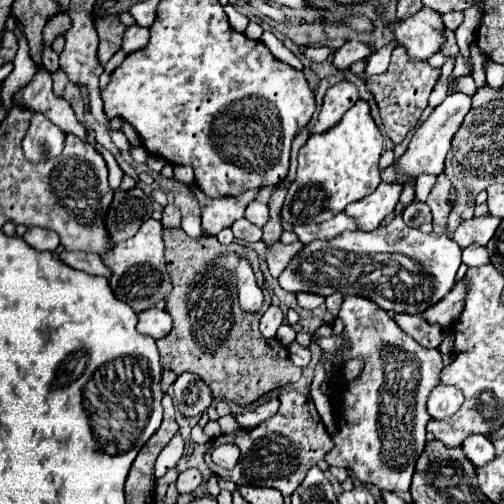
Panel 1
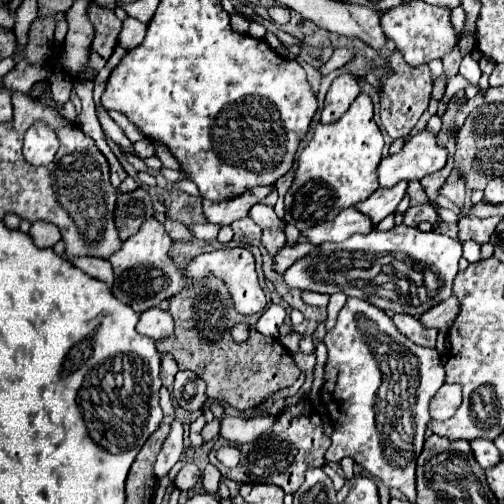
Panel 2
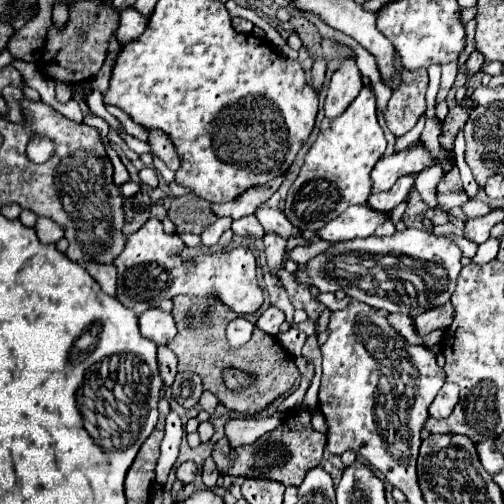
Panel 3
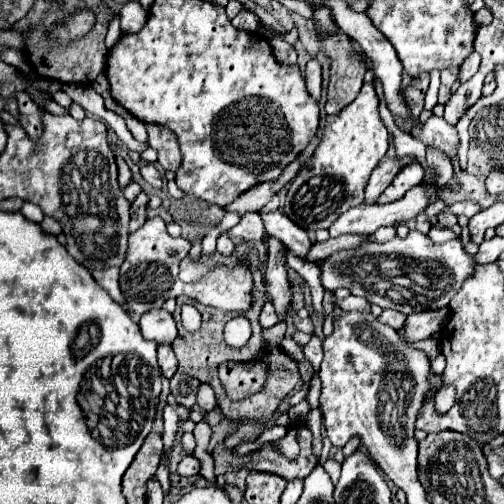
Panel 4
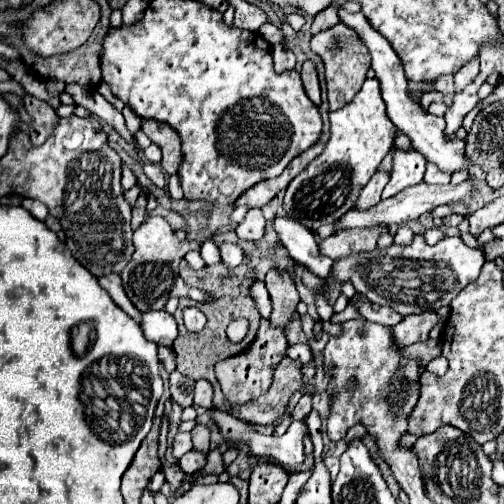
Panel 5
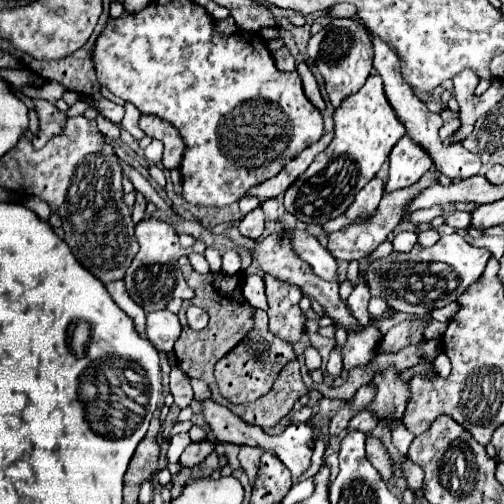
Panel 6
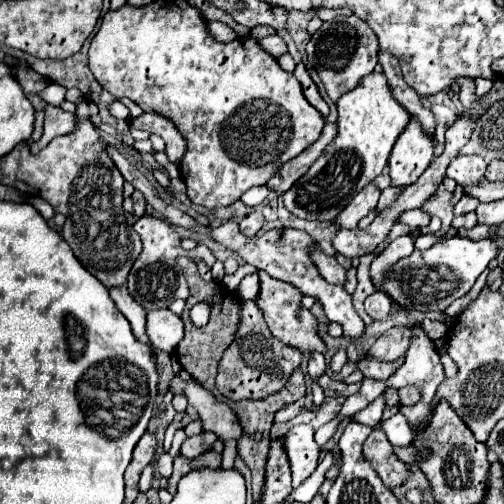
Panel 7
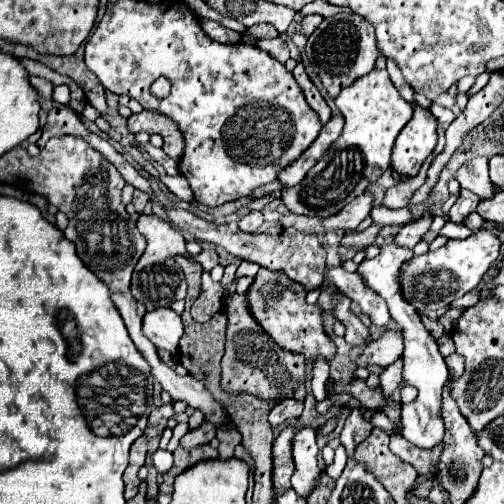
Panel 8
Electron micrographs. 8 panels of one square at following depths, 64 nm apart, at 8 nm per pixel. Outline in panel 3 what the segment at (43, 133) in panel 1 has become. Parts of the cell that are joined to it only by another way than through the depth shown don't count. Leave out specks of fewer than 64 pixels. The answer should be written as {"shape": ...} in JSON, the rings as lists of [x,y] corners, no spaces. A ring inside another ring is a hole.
{"shape":[[[32,134],[28,146],[26,146],[26,156],[34,164],[44,164],[50,156],[54,154],[54,144],[48,140],[44,134]]]}

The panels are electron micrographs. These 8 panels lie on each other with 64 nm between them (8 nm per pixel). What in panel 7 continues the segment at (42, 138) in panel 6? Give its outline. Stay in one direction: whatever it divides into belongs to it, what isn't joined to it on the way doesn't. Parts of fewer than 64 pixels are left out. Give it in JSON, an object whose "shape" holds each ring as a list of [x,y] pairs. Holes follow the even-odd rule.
{"shape":[[[46,106],[44,108],[44,134],[38,142],[30,144],[30,152],[40,152],[52,138],[62,136],[66,132],[72,132],[76,128],[76,116],[72,112],[64,112],[58,106]]]}

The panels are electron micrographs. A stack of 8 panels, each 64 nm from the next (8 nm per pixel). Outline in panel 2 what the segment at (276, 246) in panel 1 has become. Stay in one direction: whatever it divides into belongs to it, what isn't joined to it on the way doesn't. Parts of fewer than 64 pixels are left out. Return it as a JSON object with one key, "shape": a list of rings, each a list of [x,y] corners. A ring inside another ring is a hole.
{"shape":[[[298,240],[296,244],[286,244],[284,248],[280,248],[276,254],[274,254],[274,272],[278,272],[278,274],[282,274],[282,272],[286,272],[286,268],[290,266],[290,264],[294,264],[296,260],[300,260],[300,256],[306,256],[308,252],[312,252],[312,248],[316,248],[316,246],[312,246],[312,244],[308,244],[306,240]]]}

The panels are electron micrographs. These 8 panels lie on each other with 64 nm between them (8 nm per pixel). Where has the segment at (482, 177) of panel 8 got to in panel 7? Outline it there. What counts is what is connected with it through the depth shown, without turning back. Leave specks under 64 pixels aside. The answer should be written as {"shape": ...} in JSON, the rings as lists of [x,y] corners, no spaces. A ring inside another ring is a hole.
{"shape":[[[454,156],[448,164],[446,176],[456,180],[460,186],[476,184],[486,172],[486,162],[482,156]]]}

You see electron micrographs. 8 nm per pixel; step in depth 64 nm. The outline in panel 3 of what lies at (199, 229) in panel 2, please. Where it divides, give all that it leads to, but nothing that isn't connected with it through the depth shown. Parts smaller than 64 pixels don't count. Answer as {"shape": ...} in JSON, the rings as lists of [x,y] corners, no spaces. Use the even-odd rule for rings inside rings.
{"shape":[[[216,220],[214,224],[210,224],[210,226],[206,226],[202,232],[200,232],[200,238],[202,238],[202,244],[204,246],[214,246],[216,242],[218,242],[218,238],[220,238],[220,234],[224,232],[224,230],[228,230],[230,228],[230,220]]]}

